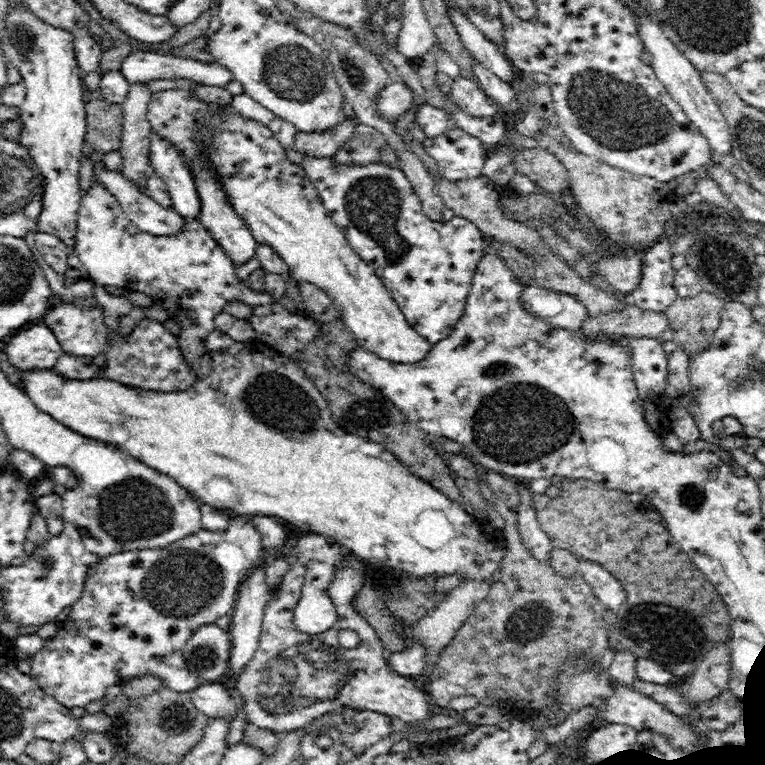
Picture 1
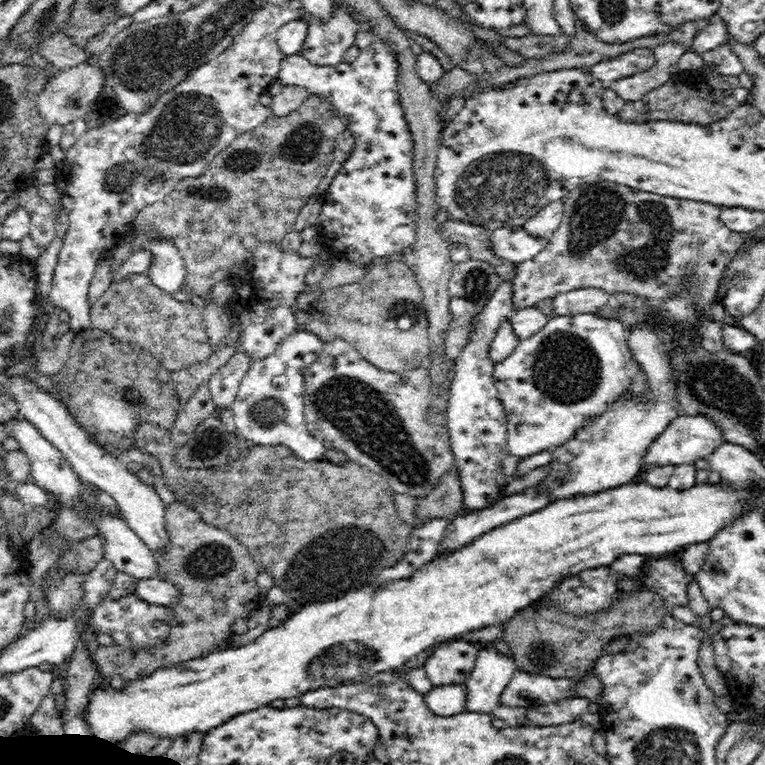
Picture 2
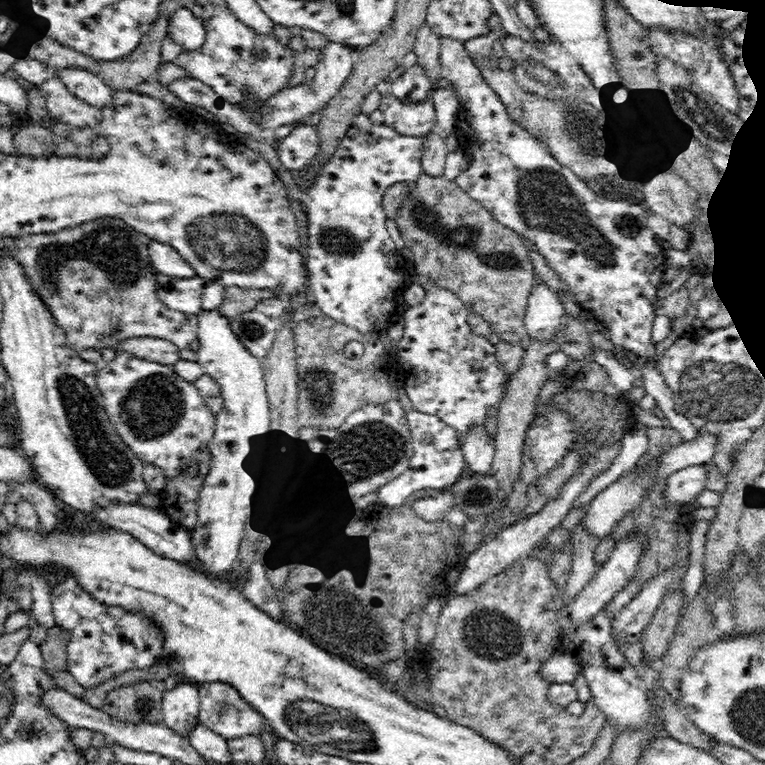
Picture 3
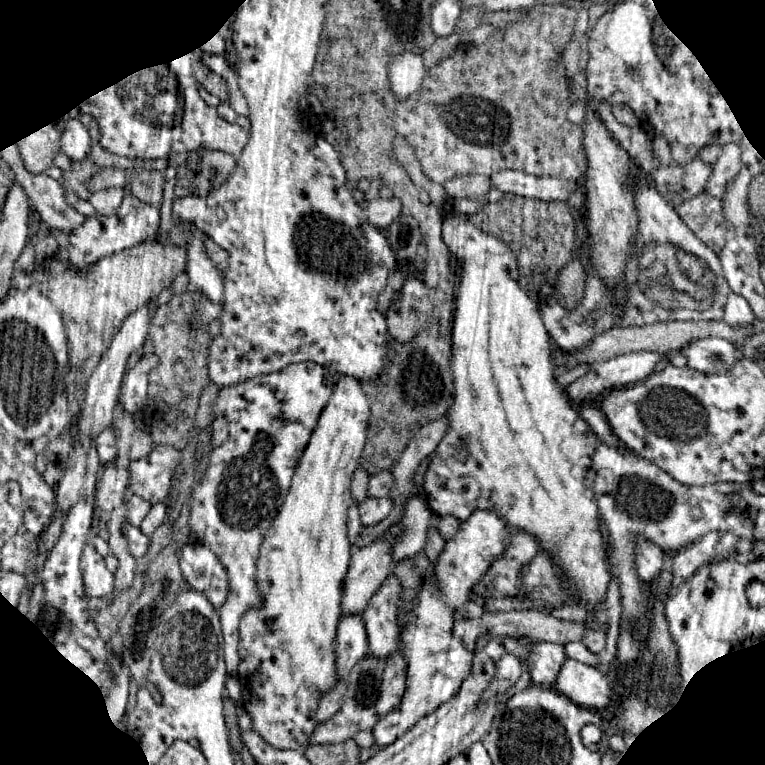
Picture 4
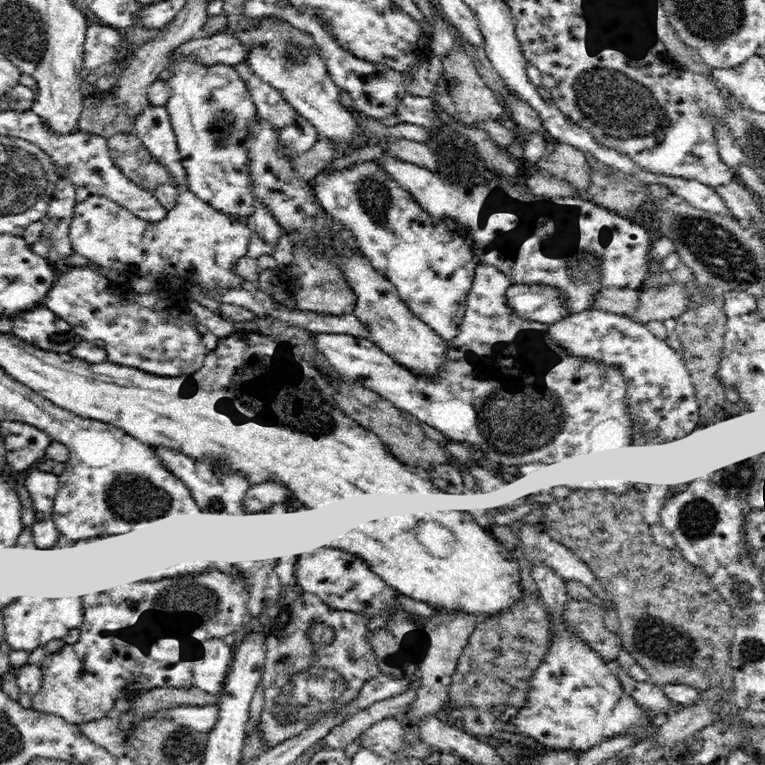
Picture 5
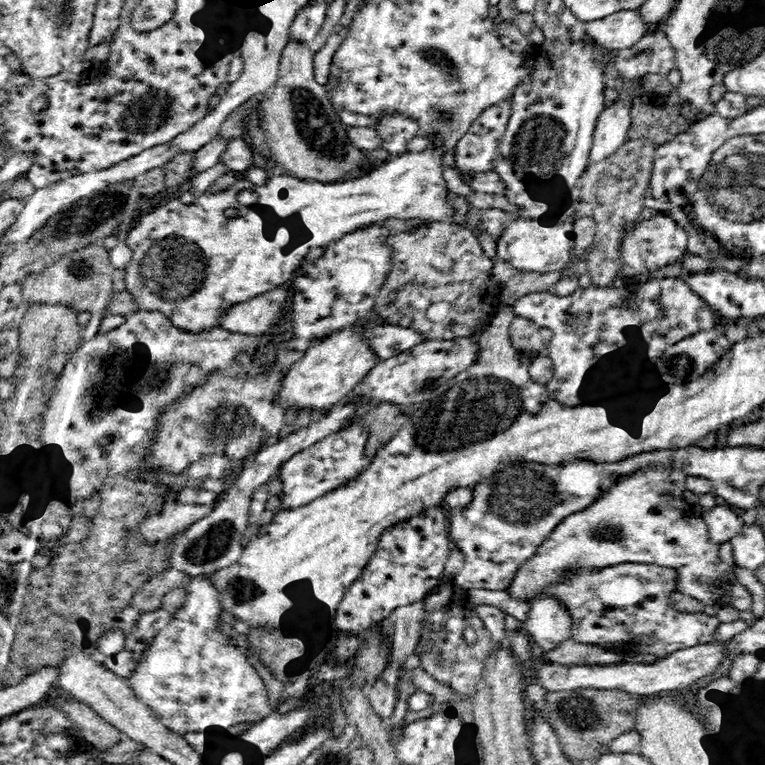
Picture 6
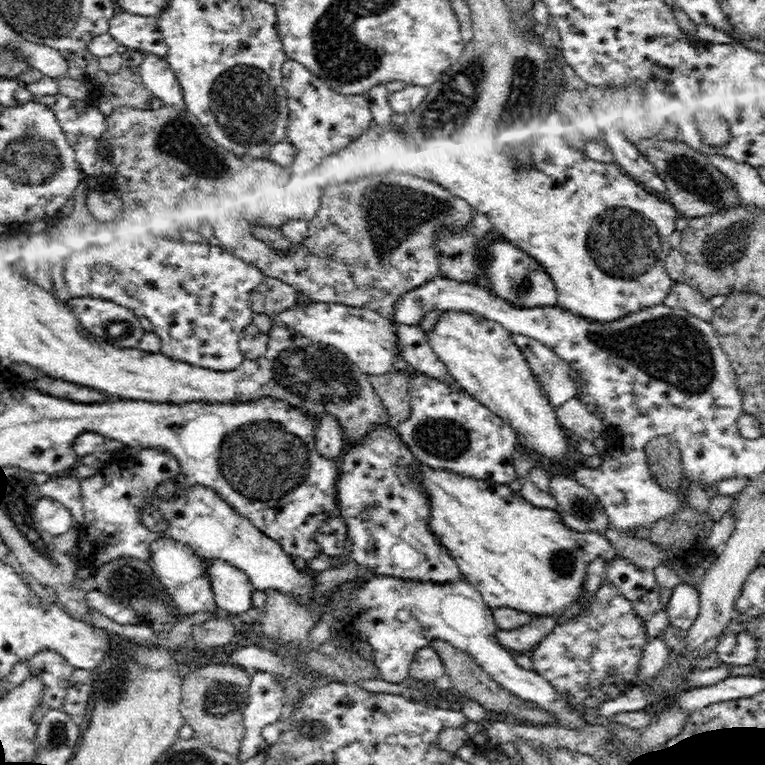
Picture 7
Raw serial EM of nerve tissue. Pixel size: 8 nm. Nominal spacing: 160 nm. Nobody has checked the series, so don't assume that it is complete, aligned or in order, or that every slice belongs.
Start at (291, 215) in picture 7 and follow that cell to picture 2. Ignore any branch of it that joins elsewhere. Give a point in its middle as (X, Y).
(573, 368)

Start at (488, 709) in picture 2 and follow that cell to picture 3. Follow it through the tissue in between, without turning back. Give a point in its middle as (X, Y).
(180, 708)

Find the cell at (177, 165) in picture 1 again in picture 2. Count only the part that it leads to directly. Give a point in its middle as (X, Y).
(541, 224)

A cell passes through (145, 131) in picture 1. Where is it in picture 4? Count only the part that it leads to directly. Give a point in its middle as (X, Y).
(376, 686)

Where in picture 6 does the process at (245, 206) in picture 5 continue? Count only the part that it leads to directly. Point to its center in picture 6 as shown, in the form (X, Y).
(547, 144)

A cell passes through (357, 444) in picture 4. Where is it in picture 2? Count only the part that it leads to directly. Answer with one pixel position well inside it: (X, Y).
(512, 150)

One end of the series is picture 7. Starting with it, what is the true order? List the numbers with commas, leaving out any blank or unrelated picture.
7, 6, 5, 1, 4, 3, 2

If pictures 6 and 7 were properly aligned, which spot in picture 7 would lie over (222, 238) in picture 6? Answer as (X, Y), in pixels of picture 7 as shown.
(573, 205)

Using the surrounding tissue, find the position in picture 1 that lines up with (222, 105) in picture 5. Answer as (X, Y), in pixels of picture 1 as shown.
(226, 123)

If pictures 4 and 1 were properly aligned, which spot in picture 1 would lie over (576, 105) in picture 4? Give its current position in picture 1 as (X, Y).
(478, 704)

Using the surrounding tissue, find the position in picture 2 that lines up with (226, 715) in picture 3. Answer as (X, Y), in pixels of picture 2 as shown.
(440, 663)

